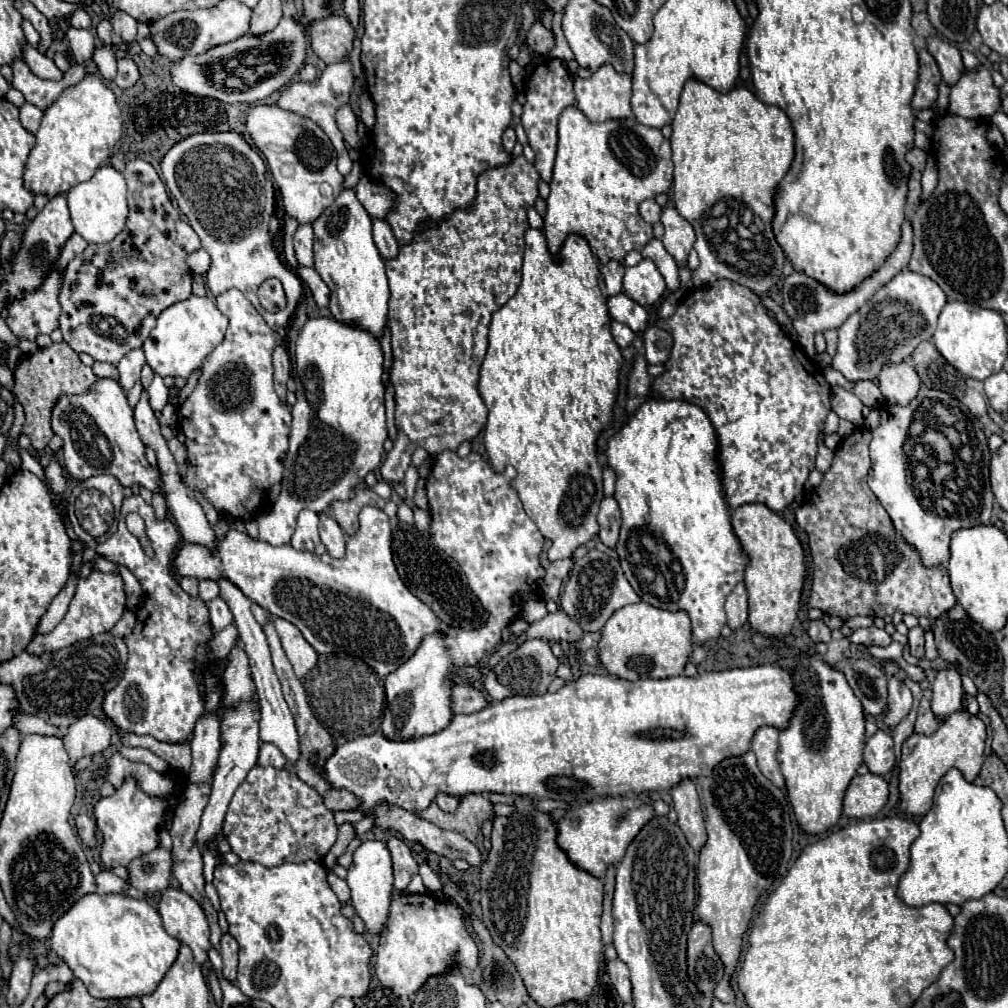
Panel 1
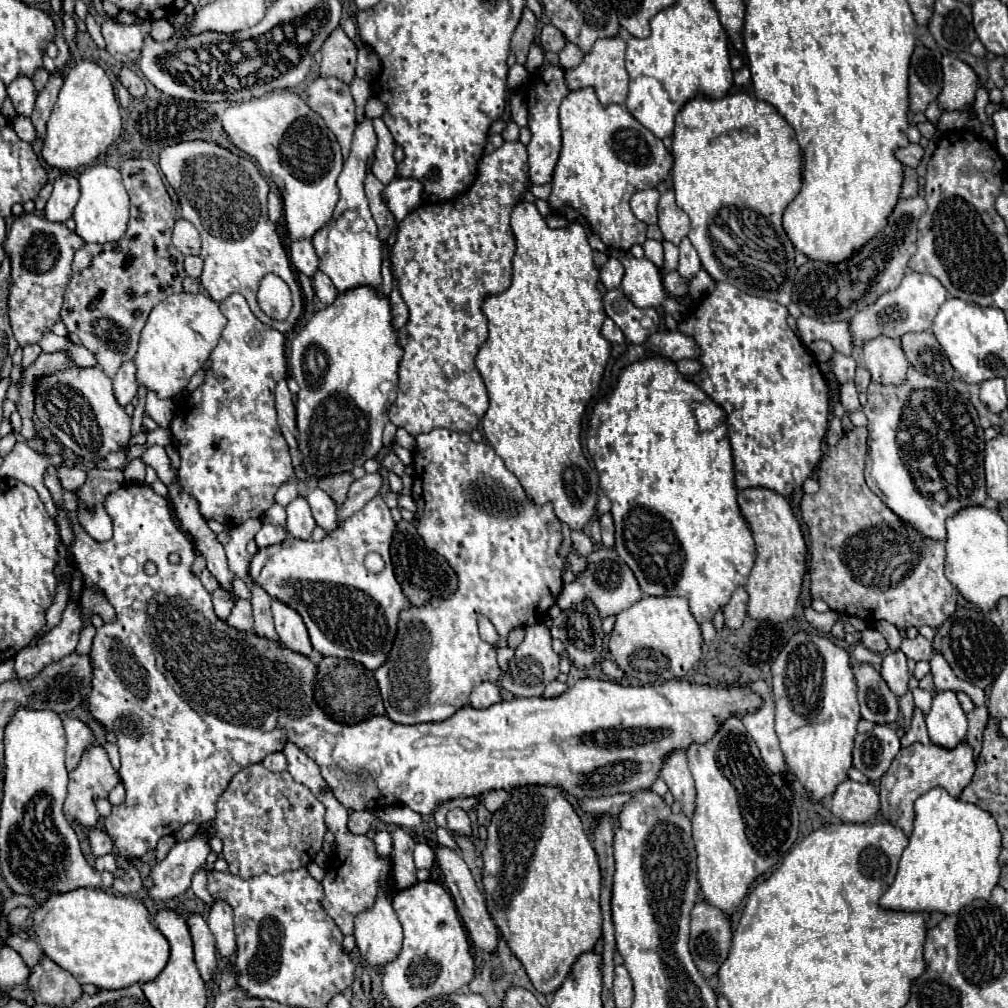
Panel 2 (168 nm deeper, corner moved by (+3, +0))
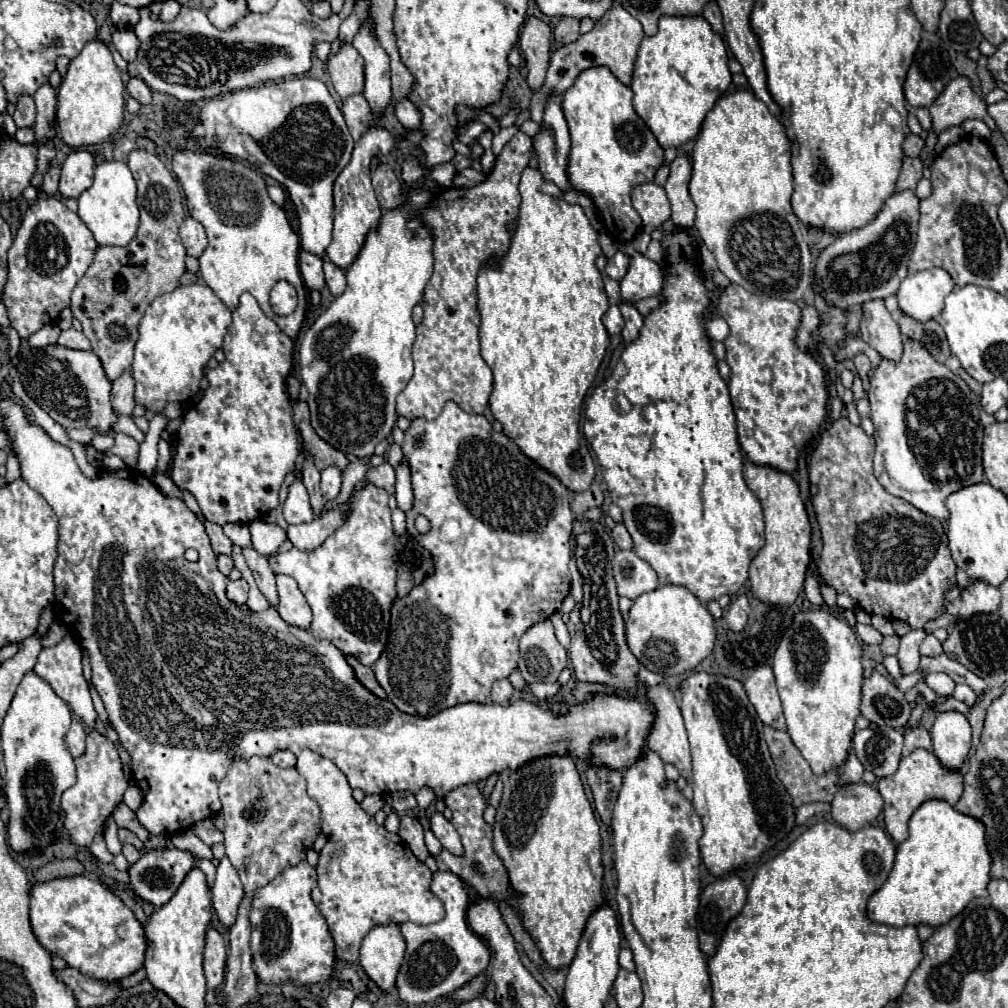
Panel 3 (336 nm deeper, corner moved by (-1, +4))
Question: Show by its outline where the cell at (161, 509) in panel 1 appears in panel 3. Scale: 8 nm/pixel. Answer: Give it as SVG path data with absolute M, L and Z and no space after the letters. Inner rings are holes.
M160 440L160 444L158 444L158 470L160 470L160 472L166 472L166 470L168 470L170 458L172 458L170 444L168 444L166 440Z

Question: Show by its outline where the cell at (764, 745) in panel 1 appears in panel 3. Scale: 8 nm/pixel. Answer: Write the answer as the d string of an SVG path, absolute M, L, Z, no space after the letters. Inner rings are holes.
M770 666L756 668L744 682L744 690L748 694L748 700L758 712L758 718L764 726L776 726L776 730L786 730L782 704L776 692L774 674Z

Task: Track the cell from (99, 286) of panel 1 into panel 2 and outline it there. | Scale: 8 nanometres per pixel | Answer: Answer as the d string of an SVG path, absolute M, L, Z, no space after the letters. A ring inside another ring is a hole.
M124 160L122 178L128 190L132 210L124 238L112 244L86 244L74 256L74 276L68 284L60 318L68 332L80 336L98 360L106 376L114 378L116 370L134 358L140 332L150 310L166 294L182 292L184 256L172 244L170 234L176 222L176 208L166 192L162 176L152 160Z

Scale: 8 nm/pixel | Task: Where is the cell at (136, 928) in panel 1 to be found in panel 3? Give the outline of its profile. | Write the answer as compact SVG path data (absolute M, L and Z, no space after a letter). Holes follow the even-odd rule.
M70 876L58 878L44 884L36 884L30 892L30 922L38 942L52 954L64 958L72 968L82 972L88 978L96 980L120 980L144 966L148 938L144 934L144 926L136 920L134 912L114 896L102 882L86 878L86 876Z

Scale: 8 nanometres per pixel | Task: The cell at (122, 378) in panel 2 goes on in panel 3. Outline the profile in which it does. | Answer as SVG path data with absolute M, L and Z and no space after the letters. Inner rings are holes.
M128 370L120 378L116 378L116 382L112 382L112 406L116 414L132 416L132 410L136 406L134 386L136 382L132 382L132 374Z

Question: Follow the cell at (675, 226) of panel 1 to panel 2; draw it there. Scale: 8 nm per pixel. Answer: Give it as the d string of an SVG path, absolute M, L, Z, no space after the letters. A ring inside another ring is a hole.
M666 190L660 196L660 204L658 204L658 226L664 234L664 240L680 244L680 240L688 234L690 230L690 218L688 214L676 206L674 200L674 190Z

